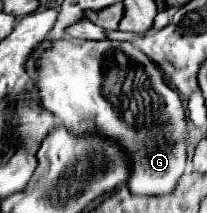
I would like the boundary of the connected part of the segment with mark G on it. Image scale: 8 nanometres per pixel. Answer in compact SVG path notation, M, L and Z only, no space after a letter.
M67 38L51 44L47 52L43 48L47 42L39 44L27 60L27 74L35 72L41 106L75 134L99 132L119 140L129 156L133 154L135 166L127 182L131 192L143 196L173 192L177 178L185 172L187 120L179 94L165 84L161 70L131 42Z

